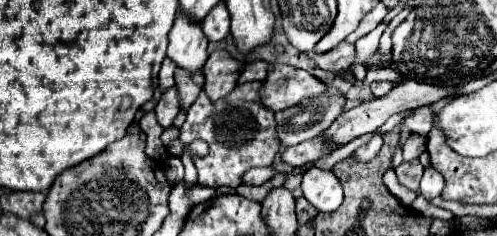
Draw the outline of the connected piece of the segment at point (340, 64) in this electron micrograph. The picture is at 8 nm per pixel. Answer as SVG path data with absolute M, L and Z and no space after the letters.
M340 43L336 49L332 49L328 53L322 53L322 55L308 53L308 55L316 61L316 65L320 69L340 73L340 71L346 71L346 69L352 69L352 65L356 61L356 47L350 45L350 43Z

